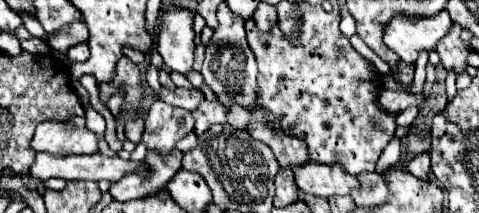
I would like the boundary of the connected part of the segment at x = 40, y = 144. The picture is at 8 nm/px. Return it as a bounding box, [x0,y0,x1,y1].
[31,123,97,157]

